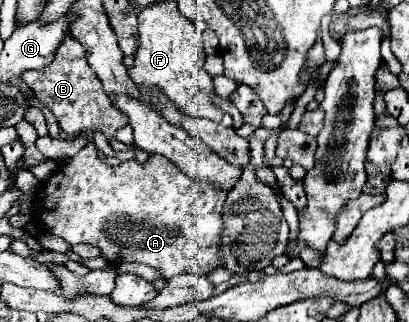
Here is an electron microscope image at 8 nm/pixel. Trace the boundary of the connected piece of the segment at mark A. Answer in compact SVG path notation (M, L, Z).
M81 149L75 157L71 157L71 161L67 165L61 165L59 171L55 171L43 185L41 191L37 193L35 201L37 201L37 213L39 213L39 221L41 225L51 233L57 235L61 239L65 239L69 245L75 243L89 243L95 245L103 251L103 257L113 263L113 265L121 265L121 263L143 263L149 265L153 269L159 269L163 273L165 279L169 279L171 275L179 275L179 273L197 273L197 275L207 275L211 269L219 267L219 233L221 233L221 209L225 203L227 191L219 187L219 183L215 181L199 181L199 179L191 179L191 175L187 175L185 171L181 171L179 167L175 167L175 163L171 163L167 157L163 155L151 155L149 161L145 165L139 165L135 159L131 161L123 161L119 167L111 167L105 161L99 161L95 149Z

